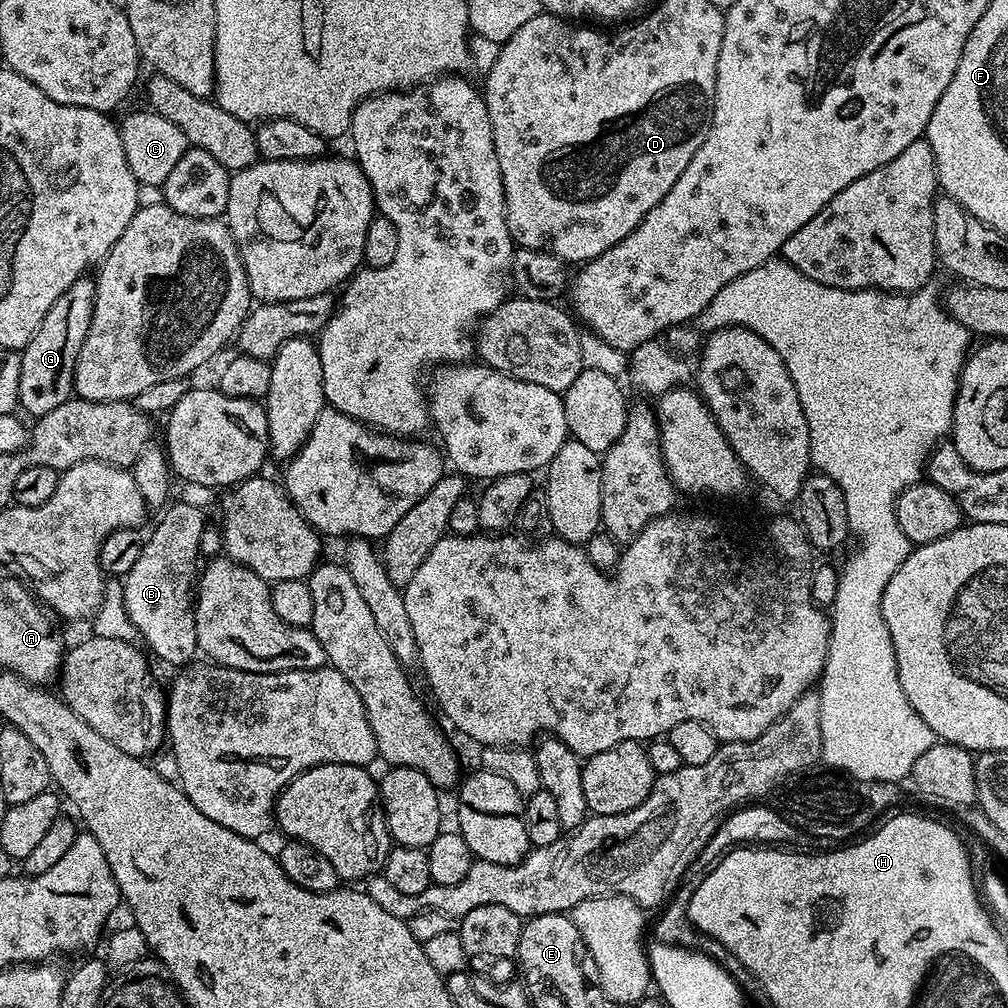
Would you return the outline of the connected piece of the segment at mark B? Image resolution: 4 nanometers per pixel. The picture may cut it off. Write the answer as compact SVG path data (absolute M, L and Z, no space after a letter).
M188 502L171 503L161 513L162 518L152 532L145 537L142 553L134 562L134 566L123 577L123 602L126 612L134 624L137 633L144 636L151 650L164 662L181 668L190 664L198 652L197 624L194 599L196 596L196 581L200 564L200 538L206 529L203 512L194 504Z

